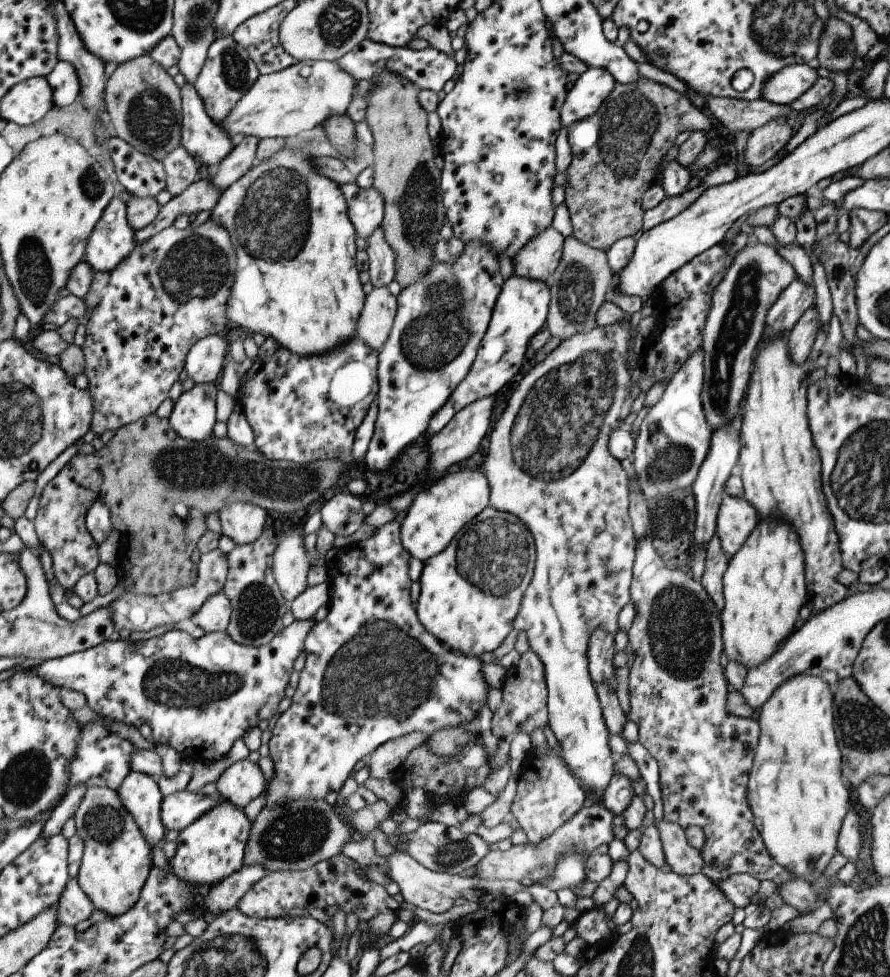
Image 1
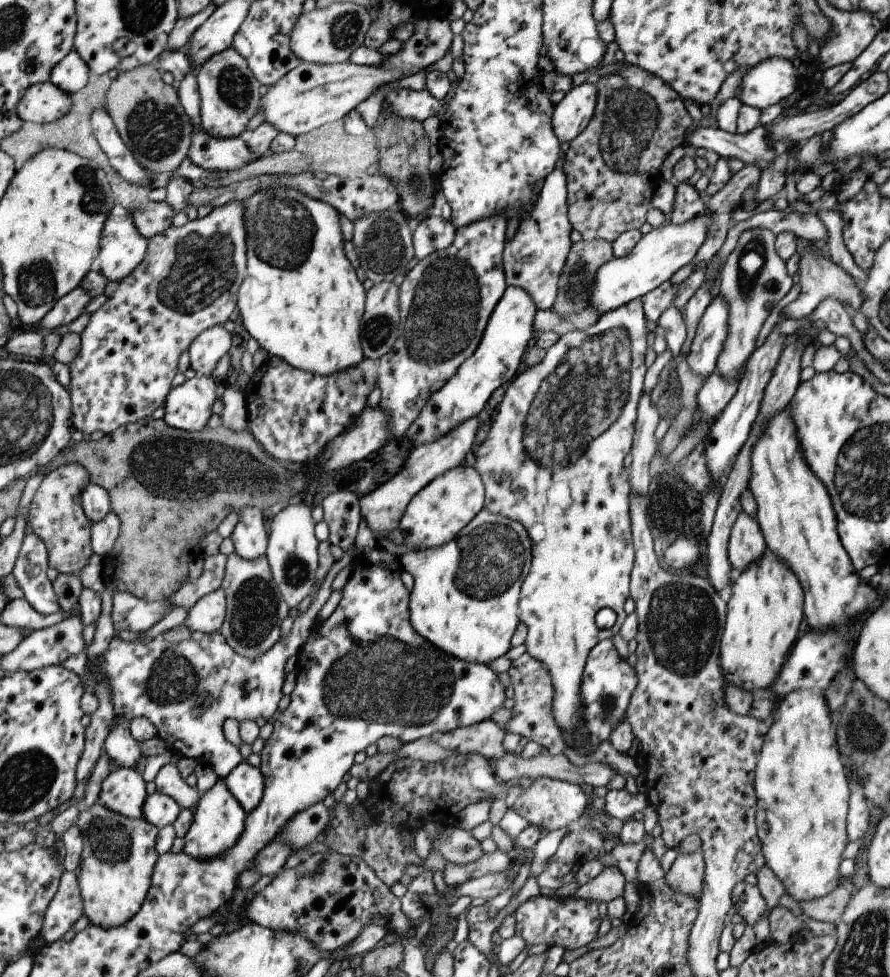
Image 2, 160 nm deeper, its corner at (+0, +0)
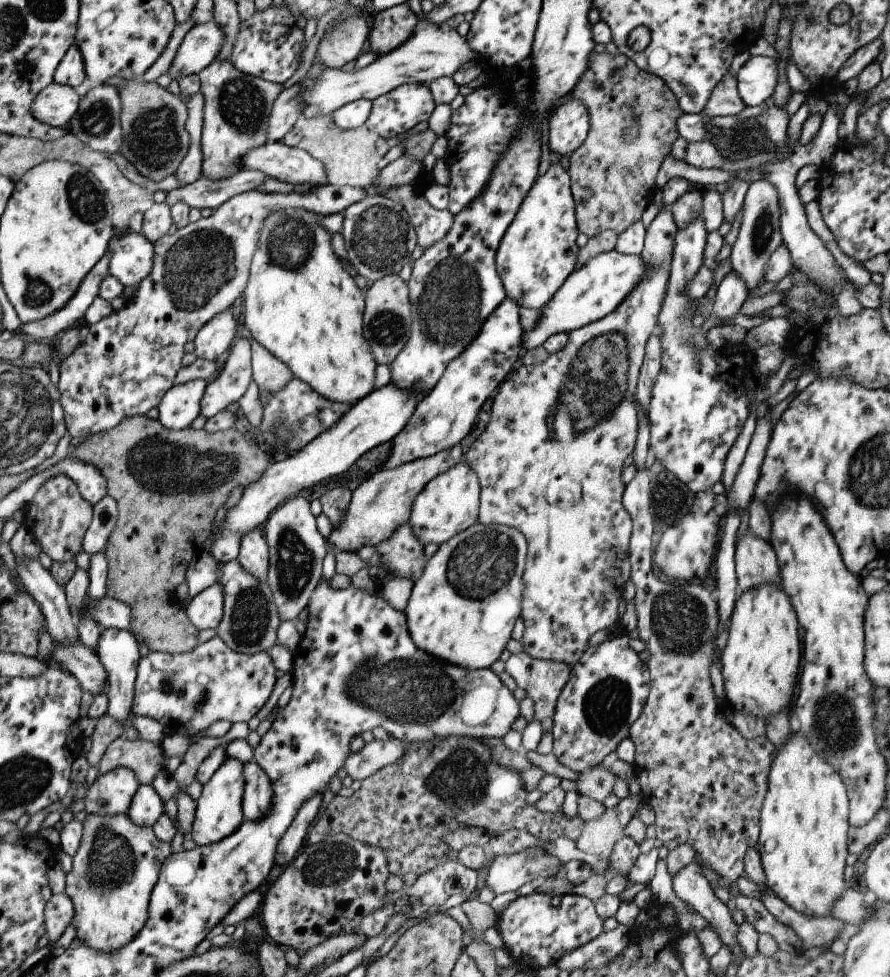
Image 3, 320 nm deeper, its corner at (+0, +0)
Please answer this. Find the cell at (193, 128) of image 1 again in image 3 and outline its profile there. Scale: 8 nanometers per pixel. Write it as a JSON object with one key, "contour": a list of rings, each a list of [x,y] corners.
{"contour":[[[278,141],[251,149],[242,159],[241,169],[260,170],[271,178],[295,187],[328,184],[323,163],[303,149]]]}

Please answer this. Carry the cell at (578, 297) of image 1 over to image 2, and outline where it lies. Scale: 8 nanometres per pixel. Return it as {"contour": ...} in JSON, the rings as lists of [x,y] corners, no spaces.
{"contour":[[[581,240],[573,243],[567,253],[562,271],[559,273],[557,296],[551,310],[557,314],[566,315],[567,313],[578,313],[587,308],[594,274],[597,268],[600,267],[600,264],[606,263],[611,257],[612,246],[606,240]]]}

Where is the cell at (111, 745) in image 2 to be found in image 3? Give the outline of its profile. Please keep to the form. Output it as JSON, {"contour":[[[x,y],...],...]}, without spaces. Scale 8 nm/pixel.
{"contour":[[[109,627],[101,629],[94,648],[97,658],[106,672],[106,686],[105,692],[103,692],[108,700],[106,714],[117,719],[121,724],[122,720],[131,718],[130,708],[134,693],[134,678],[136,677],[137,661],[141,658],[137,647],[138,642],[129,630]]]}

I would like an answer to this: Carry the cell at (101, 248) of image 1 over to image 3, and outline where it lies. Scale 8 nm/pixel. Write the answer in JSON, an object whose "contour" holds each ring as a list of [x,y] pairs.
{"contour":[[[126,230],[125,233],[112,236],[107,245],[108,274],[119,280],[123,286],[136,286],[136,284],[151,272],[154,259],[153,245],[142,235]]]}

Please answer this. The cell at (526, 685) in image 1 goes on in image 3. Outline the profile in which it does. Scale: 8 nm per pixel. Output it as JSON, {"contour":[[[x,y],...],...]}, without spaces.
{"contour":[[[515,653],[504,662],[504,670],[516,682],[516,686],[526,692],[526,696],[533,701],[533,720],[539,720],[542,732],[549,733],[553,724],[554,706],[563,685],[567,682],[571,672],[571,665],[563,661],[534,659],[527,653]]]}

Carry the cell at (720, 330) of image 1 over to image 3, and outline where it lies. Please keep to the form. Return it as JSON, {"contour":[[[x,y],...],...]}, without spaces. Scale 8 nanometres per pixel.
{"contour":[[[765,179],[751,184],[744,195],[741,205],[741,220],[735,242],[730,246],[729,264],[732,271],[743,279],[748,290],[748,296],[754,286],[764,282],[765,264],[772,250],[782,244],[780,237],[780,198],[777,189]]]}

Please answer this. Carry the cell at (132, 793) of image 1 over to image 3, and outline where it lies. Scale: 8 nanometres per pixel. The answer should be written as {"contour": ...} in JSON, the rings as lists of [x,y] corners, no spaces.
{"contour":[[[117,767],[94,777],[84,800],[84,812],[113,816],[126,812],[140,784],[131,770]]]}

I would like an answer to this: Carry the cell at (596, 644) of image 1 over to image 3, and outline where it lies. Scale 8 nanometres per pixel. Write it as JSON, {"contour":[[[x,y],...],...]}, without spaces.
{"contour":[[[616,631],[613,639],[603,641],[596,647],[587,648],[572,667],[567,682],[558,694],[553,713],[552,734],[553,756],[573,772],[599,765],[601,760],[628,736],[630,724],[640,715],[650,691],[648,668],[637,657],[628,644],[627,633]]]}

